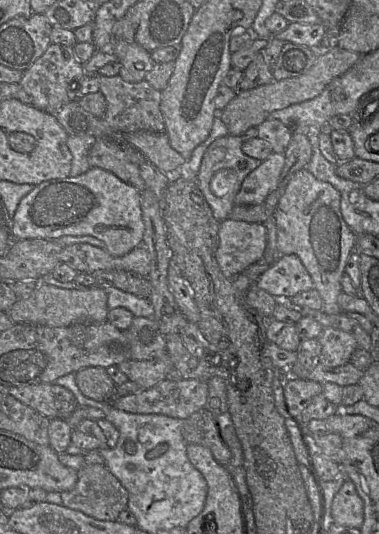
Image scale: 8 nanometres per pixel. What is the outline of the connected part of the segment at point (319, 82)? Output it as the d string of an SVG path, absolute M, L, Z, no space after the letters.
M334 44L320 51L313 66L305 73L280 81L272 81L254 89L238 91L234 99L219 112L221 120L233 136L240 136L248 129L257 127L276 110L317 97L336 77L345 73L362 57L361 54L344 50Z

